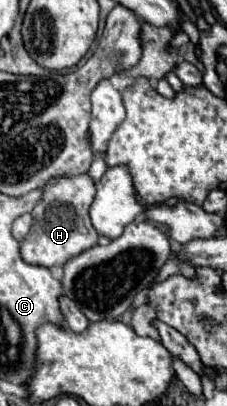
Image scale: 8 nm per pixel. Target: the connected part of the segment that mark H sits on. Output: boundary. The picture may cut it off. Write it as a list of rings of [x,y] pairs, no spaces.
[[[89,175],[57,177],[43,187],[43,199],[33,209],[33,225],[29,235],[21,241],[21,259],[31,265],[53,267],[65,265],[65,259],[73,259],[81,251],[93,247],[99,239],[89,221],[89,205],[95,199],[95,183]]]

